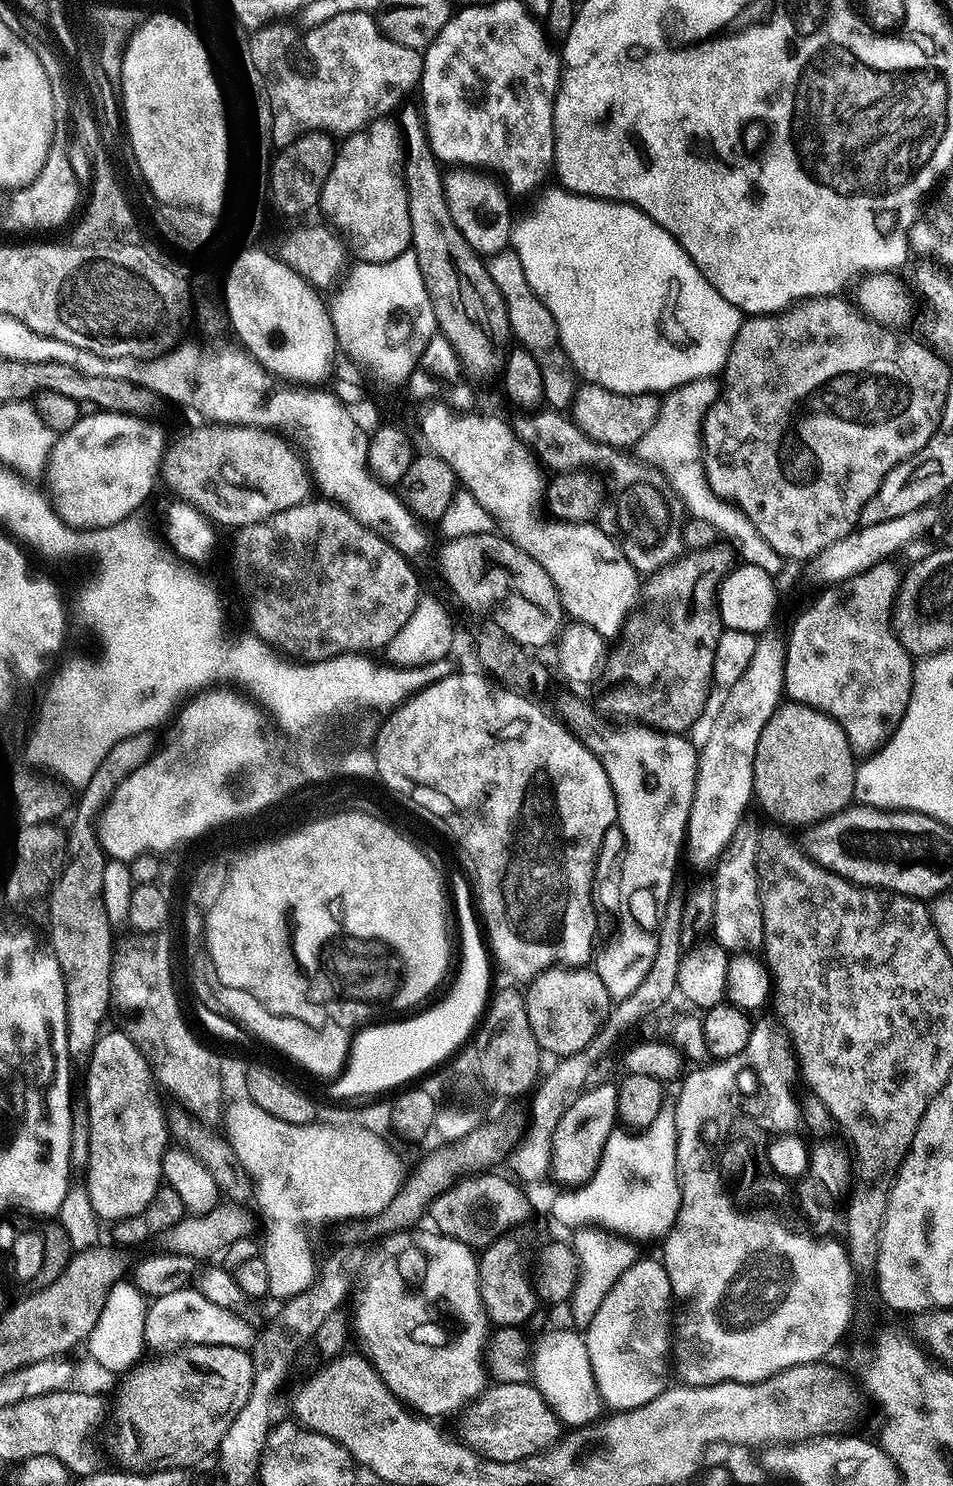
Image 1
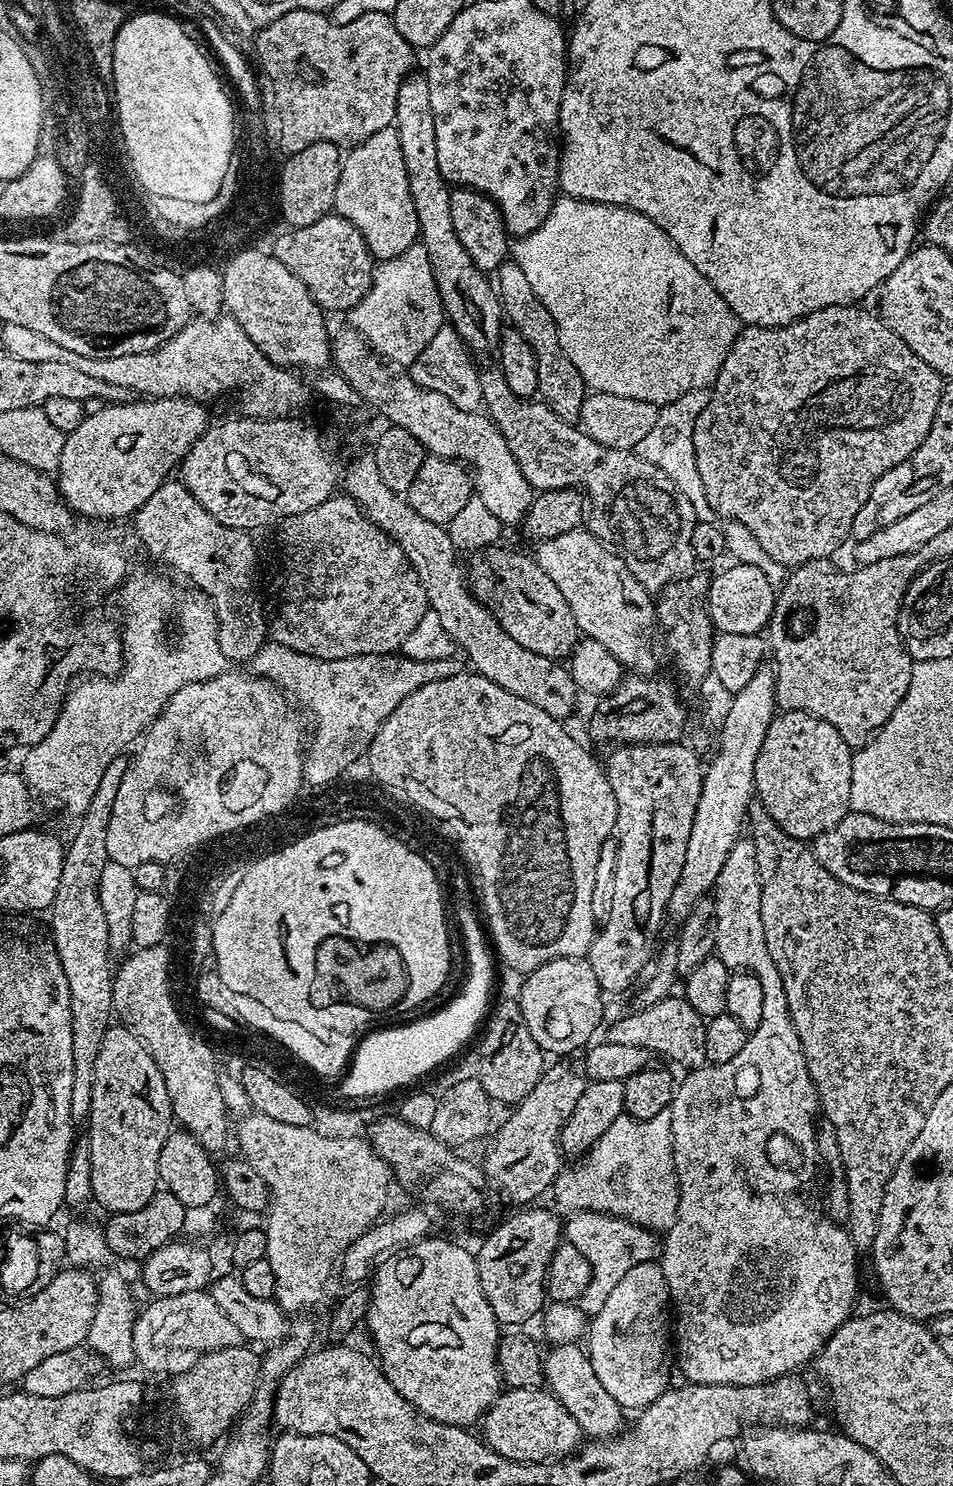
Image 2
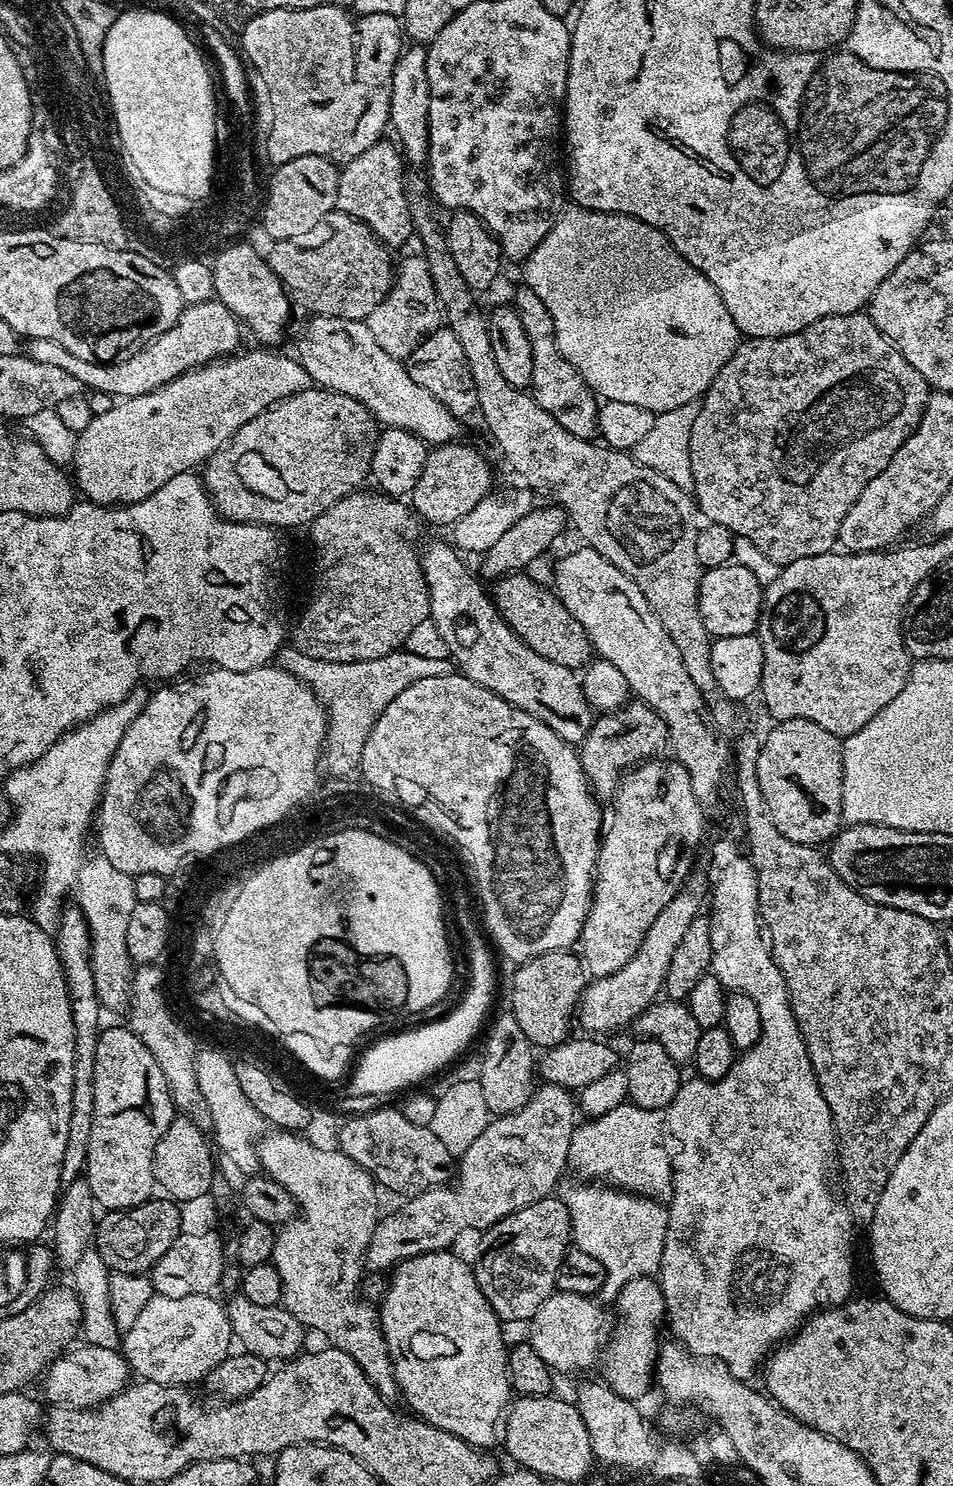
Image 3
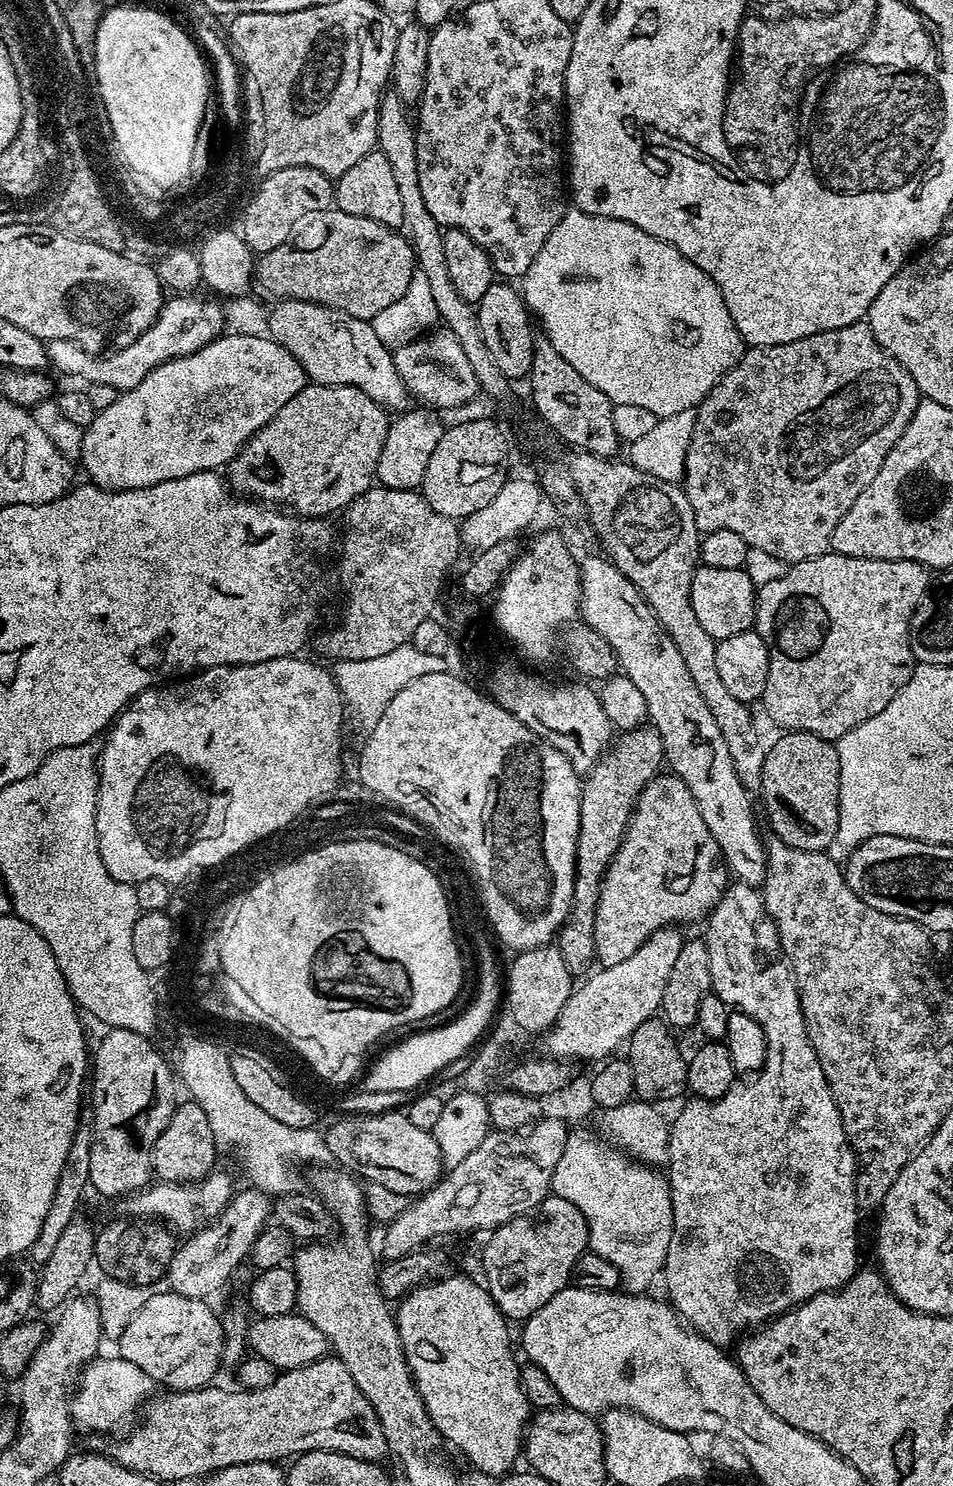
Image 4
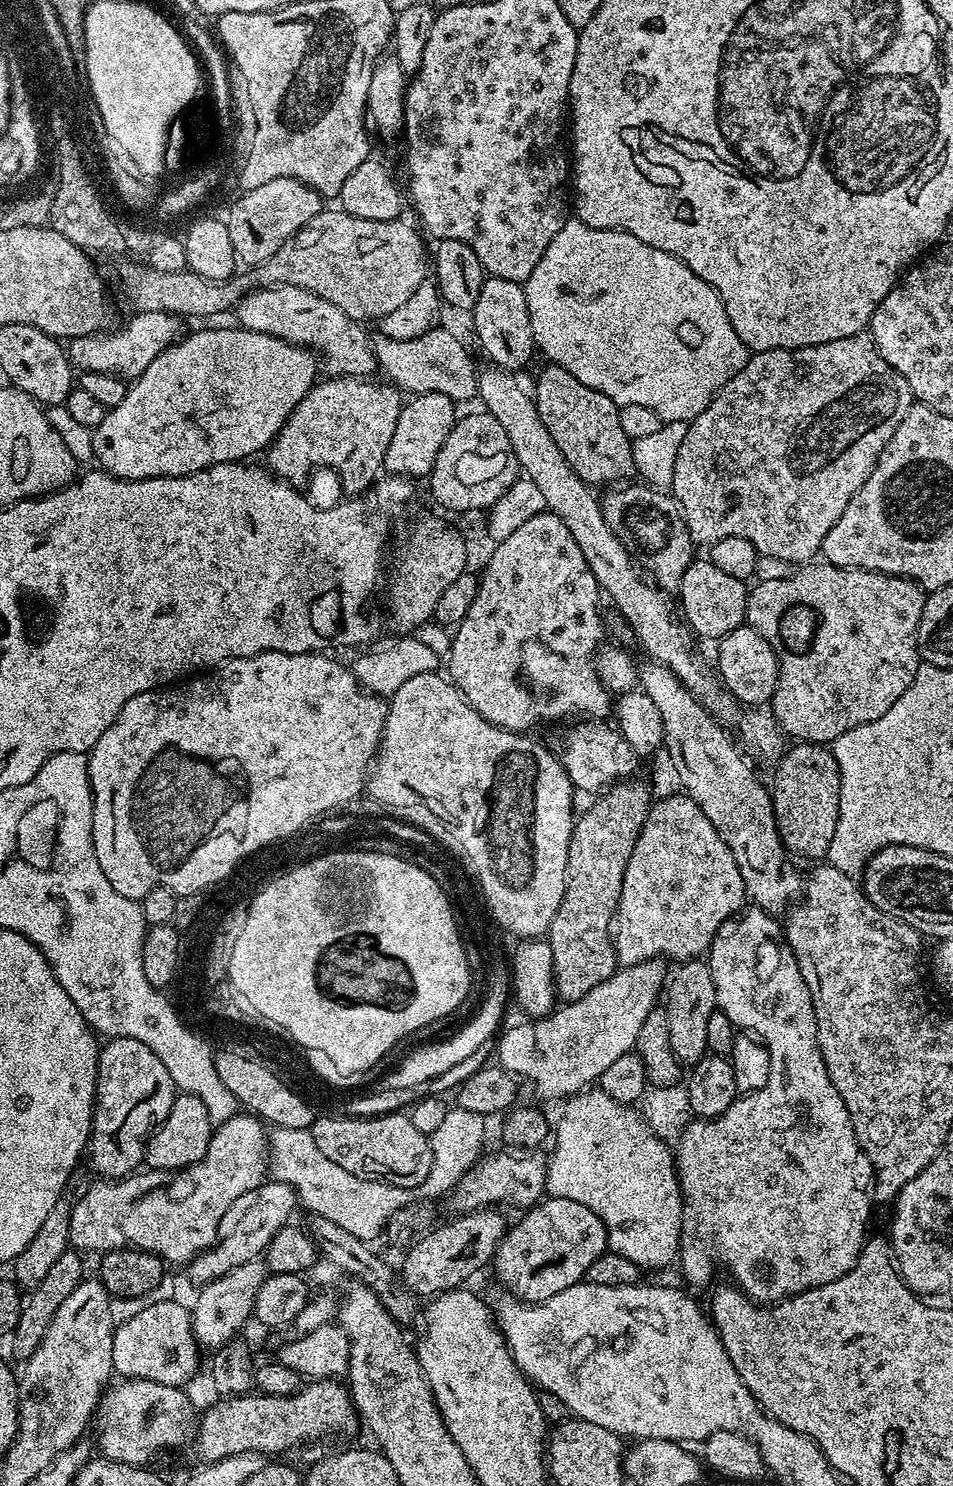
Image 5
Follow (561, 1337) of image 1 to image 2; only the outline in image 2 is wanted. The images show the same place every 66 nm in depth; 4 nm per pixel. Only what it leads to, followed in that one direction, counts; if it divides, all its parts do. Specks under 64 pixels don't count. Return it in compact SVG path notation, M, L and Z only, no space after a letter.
M575 1343L555 1345L543 1359L545 1383L556 1400L578 1422L581 1431L591 1439L607 1439L617 1435L624 1410L602 1386L587 1353Z

